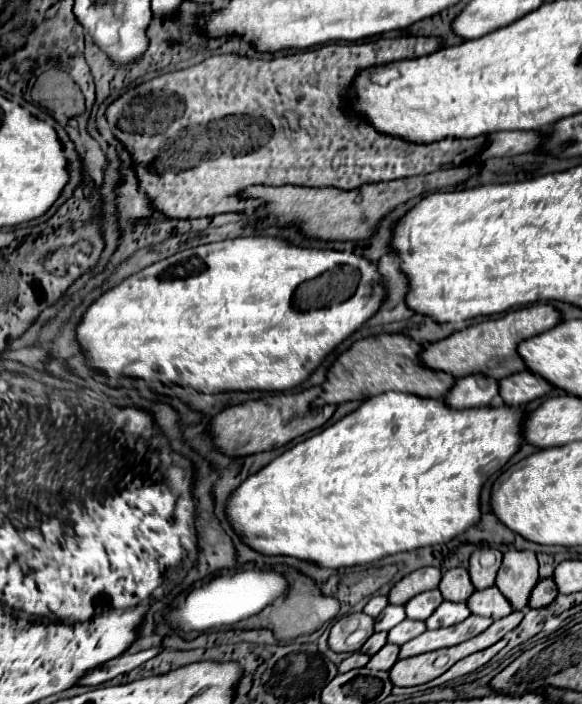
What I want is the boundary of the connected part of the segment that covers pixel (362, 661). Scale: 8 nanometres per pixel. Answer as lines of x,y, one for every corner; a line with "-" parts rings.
353,653
353,655
349,655
341,665
339,665
339,673
347,673
347,671
351,671
351,669
357,669
357,667
365,667
367,663
369,663
369,655
365,655
365,653

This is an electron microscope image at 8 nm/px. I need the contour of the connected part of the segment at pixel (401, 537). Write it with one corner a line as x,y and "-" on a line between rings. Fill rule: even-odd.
391,391
379,397
367,399
357,411
343,417
341,421
325,427
321,433
309,437
307,441
297,443
289,451
285,451
281,457
273,459
267,467
263,467
259,473
251,475
241,483
241,487
231,495
229,499
229,519
237,533
245,535
245,541
267,555
291,555
297,559
311,559
323,567
351,567
361,563
371,563
377,559
383,559
387,555
395,555
401,551
421,549
429,545
449,543
459,533
467,531
469,527
477,525
481,519
481,489
485,483
499,475
505,465
511,461
511,457
519,451
521,445
525,445
525,421
529,419
529,411
523,405
499,405
499,407
475,407
475,409
453,409
445,403
443,397
439,399
425,399
413,393
403,391

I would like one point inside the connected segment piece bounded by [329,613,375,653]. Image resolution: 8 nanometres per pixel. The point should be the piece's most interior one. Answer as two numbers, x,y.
349,624

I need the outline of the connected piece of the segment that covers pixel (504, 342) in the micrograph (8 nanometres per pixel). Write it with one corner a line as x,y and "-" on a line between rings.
537,303
537,305
529,305
523,309
515,309
505,313
503,317
497,319
489,319
477,325
471,325
463,331
457,331
441,341
429,343
423,349
423,363
427,367
439,369
439,371
449,371
455,377
463,377
463,375
471,375
471,373
485,373
491,375
495,379
503,379
507,375
513,375
517,371
525,369
525,359
519,355
517,347
521,341
539,335
543,331
549,331
551,327
555,327
561,321
561,311
555,309
549,303

